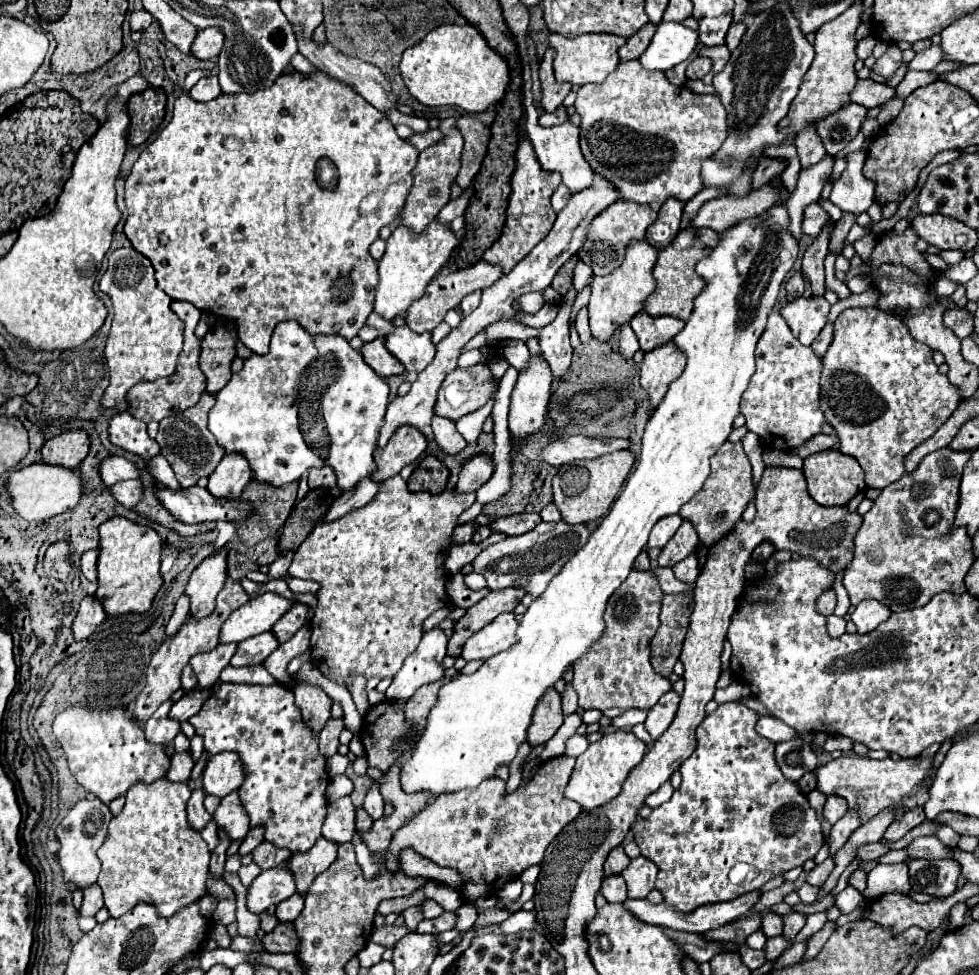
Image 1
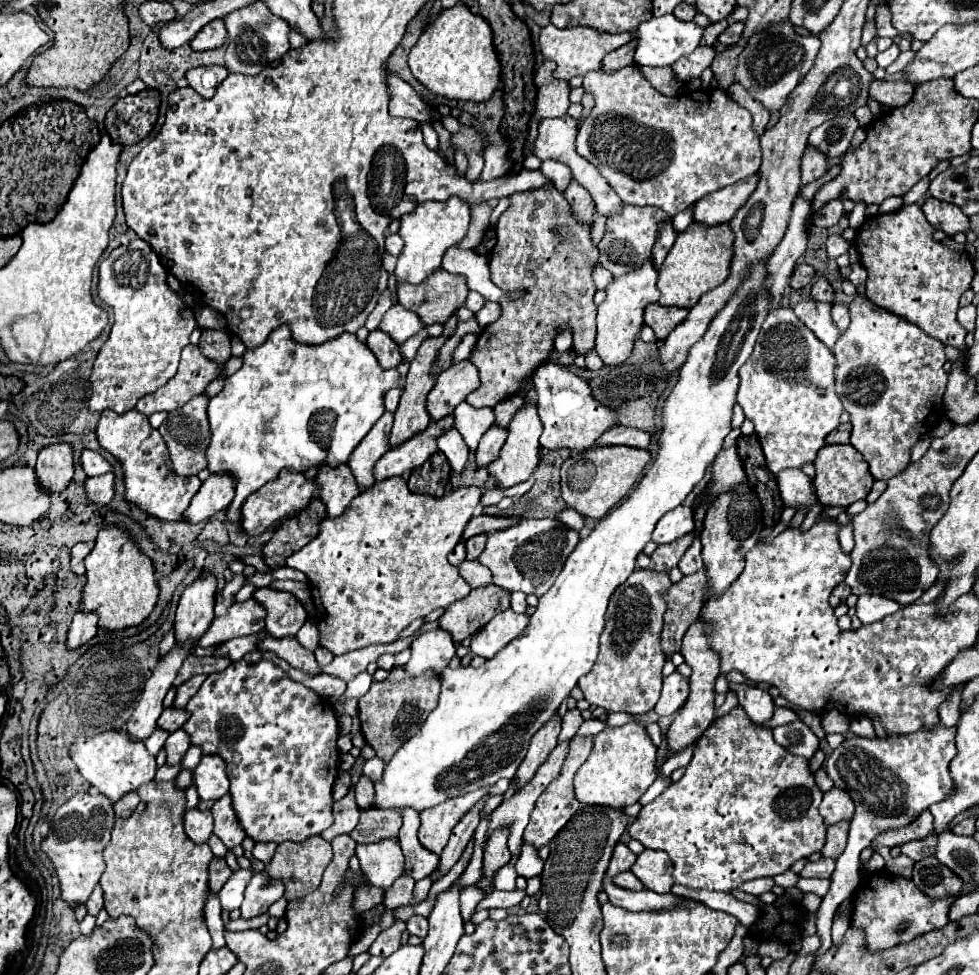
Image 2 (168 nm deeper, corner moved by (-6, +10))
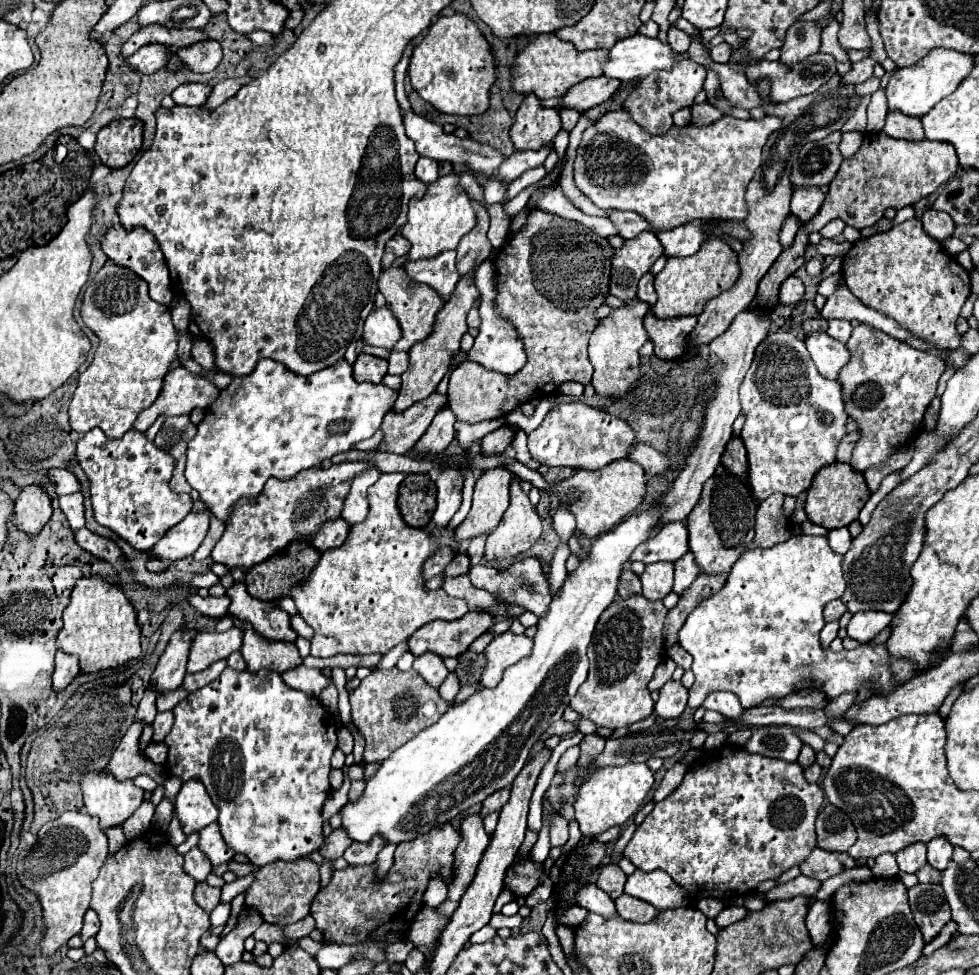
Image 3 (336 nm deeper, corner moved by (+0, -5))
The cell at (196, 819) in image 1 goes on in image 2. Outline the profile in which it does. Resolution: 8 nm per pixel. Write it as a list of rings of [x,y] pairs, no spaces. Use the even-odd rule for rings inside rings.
[[[190,809],[184,815],[184,829],[186,835],[196,843],[208,843],[210,835],[212,835],[212,817],[210,811],[200,811],[200,809]]]

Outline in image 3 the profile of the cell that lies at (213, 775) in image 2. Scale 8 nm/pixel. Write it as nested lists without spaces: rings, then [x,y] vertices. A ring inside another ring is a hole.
[[[198,780],[184,782],[182,790],[176,796],[176,814],[180,818],[182,830],[186,834],[192,834],[196,830],[202,830],[210,822],[218,818],[218,808],[210,800],[206,788]]]

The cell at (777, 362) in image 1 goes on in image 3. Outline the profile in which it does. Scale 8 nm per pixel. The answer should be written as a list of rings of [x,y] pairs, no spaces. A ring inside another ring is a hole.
[[[792,332],[768,334],[758,344],[754,362],[740,384],[740,402],[742,414],[746,416],[740,436],[748,450],[748,484],[756,498],[766,500],[774,492],[798,496],[800,492],[810,488],[818,468],[836,462],[836,444],[846,434],[844,426],[848,420],[840,384],[816,372],[816,364],[812,364],[804,340],[794,336]]]

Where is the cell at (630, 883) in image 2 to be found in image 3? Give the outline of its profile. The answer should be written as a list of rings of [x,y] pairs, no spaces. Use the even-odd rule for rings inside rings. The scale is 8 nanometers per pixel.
[[[622,894],[616,900],[616,910],[624,920],[630,920],[630,922],[650,922],[658,912],[652,904],[646,904],[644,900],[638,900],[628,894]]]

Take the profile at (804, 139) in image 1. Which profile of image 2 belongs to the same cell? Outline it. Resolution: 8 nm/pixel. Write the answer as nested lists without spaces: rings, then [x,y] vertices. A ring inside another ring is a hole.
[[[806,149],[804,157],[802,157],[802,185],[808,185],[820,177],[824,177],[828,165],[826,165],[826,157],[822,157],[822,153],[818,153],[816,149]]]

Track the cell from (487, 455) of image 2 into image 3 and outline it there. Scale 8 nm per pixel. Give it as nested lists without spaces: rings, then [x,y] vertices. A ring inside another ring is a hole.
[[[508,424],[498,428],[498,430],[494,430],[494,432],[490,432],[490,434],[486,434],[482,438],[482,442],[480,442],[482,444],[482,454],[486,454],[486,456],[502,454],[510,446],[512,436],[514,436],[514,430]]]

